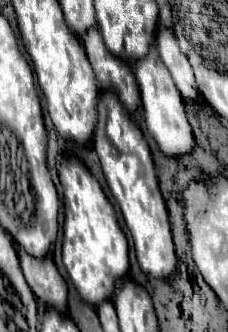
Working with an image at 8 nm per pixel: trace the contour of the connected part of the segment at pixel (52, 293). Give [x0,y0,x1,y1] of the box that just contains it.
[19,252,67,314]

